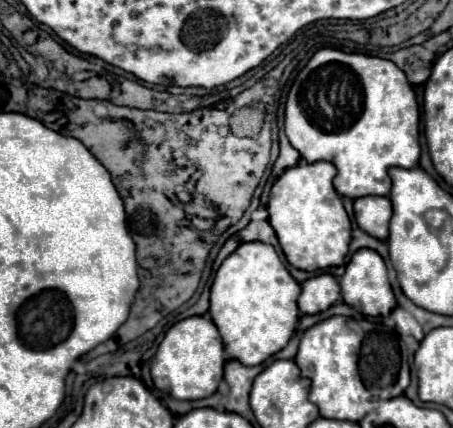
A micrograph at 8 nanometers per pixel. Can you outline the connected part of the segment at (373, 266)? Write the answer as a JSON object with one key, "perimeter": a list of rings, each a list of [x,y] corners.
{"perimeter":[[[360,249],[352,255],[352,259],[346,265],[346,273],[340,277],[340,289],[344,303],[366,317],[388,317],[396,307],[396,299],[388,281],[388,269],[382,257],[372,249]]]}

